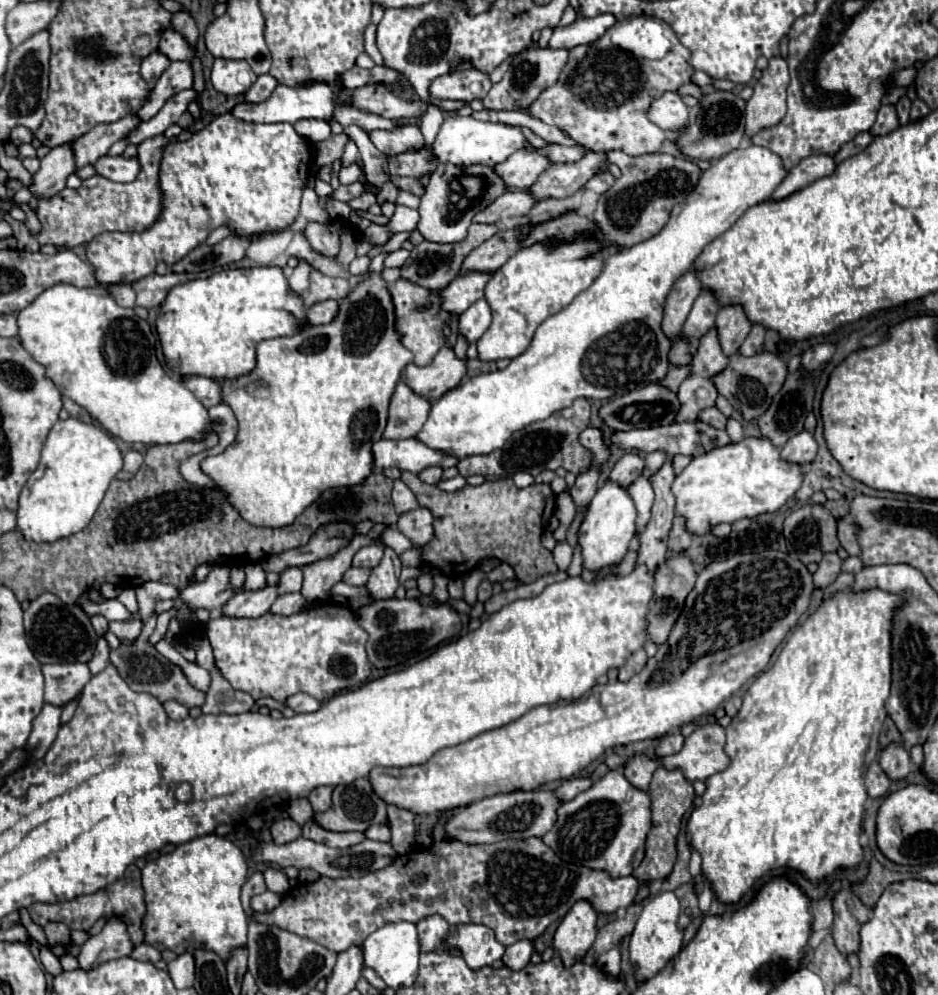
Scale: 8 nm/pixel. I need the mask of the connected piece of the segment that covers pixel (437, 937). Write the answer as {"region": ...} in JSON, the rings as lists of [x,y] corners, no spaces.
{"region":[[[429,915],[417,923],[417,931],[419,931],[421,949],[427,953],[427,951],[435,951],[441,945],[443,937],[449,931],[449,923],[439,915]]]}

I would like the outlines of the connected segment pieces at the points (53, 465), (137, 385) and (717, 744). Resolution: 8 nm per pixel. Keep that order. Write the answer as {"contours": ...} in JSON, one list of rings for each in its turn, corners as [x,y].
{"contours":[[[[77,417],[59,419],[45,441],[39,467],[21,491],[17,529],[31,541],[55,541],[85,529],[121,465],[121,451],[107,431]]],[[[65,283],[53,285],[53,287],[45,289],[29,307],[25,307],[23,311],[19,311],[19,315],[17,315],[17,325],[19,325],[19,339],[21,339],[23,347],[27,349],[27,353],[29,353],[37,363],[41,363],[41,365],[45,367],[47,377],[49,377],[51,381],[55,381],[57,389],[59,389],[63,395],[71,397],[77,405],[85,407],[85,409],[91,413],[91,417],[95,417],[111,435],[121,437],[123,441],[131,441],[131,443],[139,441],[139,443],[145,443],[145,445],[169,445],[169,443],[181,443],[181,441],[187,441],[187,439],[191,439],[191,441],[201,441],[201,439],[207,437],[209,431],[213,431],[213,425],[221,425],[221,421],[213,421],[213,419],[209,417],[209,413],[207,413],[207,409],[203,407],[203,403],[201,403],[181,381],[171,379],[171,377],[163,371],[163,367],[159,365],[157,355],[155,355],[155,335],[151,333],[149,323],[143,321],[141,317],[137,317],[133,309],[119,307],[119,305],[115,303],[115,299],[111,297],[111,293],[107,291],[107,287],[103,287],[103,285],[85,287],[85,289],[73,287],[73,285],[65,285]]],[[[719,723],[697,727],[683,743],[683,749],[671,757],[659,759],[667,769],[679,767],[689,781],[705,781],[709,775],[727,769],[731,759],[725,753],[725,729]]]]}

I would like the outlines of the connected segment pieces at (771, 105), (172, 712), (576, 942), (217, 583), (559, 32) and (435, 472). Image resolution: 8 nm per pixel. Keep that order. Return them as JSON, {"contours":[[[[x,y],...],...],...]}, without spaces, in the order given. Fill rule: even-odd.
{"contours":[[[[779,57],[769,59],[769,67],[763,71],[761,79],[753,87],[753,95],[747,101],[747,123],[745,133],[753,135],[765,127],[779,123],[787,111],[785,97],[789,85],[787,61]]],[[[165,701],[165,703],[163,703],[163,707],[165,707],[167,715],[169,715],[171,719],[175,719],[175,721],[185,719],[185,717],[189,715],[189,709],[187,709],[185,705],[179,705],[177,701]]],[[[581,899],[563,917],[553,937],[553,947],[561,955],[563,965],[571,967],[575,961],[583,959],[587,949],[593,945],[595,935],[597,913],[589,901]]],[[[213,565],[205,581],[193,583],[185,587],[179,595],[185,603],[189,603],[193,609],[207,609],[207,611],[221,611],[223,605],[233,597],[231,589],[231,569]]],[[[605,13],[605,15],[597,15],[593,19],[587,17],[579,17],[575,19],[571,25],[567,27],[555,27],[553,35],[549,39],[549,47],[551,49],[573,49],[577,45],[589,45],[595,43],[599,37],[603,37],[603,33],[615,23],[615,17]]],[[[427,467],[425,471],[419,473],[419,479],[425,481],[425,483],[439,483],[441,473],[443,473],[443,469],[439,469],[439,467]]]]}

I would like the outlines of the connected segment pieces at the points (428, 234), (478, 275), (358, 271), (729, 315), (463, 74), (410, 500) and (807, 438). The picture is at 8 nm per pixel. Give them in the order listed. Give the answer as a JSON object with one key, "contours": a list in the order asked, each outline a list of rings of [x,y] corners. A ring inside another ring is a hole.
{"contours":[[[[439,163],[435,173],[431,173],[429,185],[425,187],[425,193],[421,197],[421,205],[419,205],[421,219],[417,229],[427,241],[435,241],[435,243],[463,241],[475,213],[491,205],[503,193],[507,193],[507,185],[503,185],[503,179],[489,165],[457,167],[457,165]]],[[[467,271],[465,275],[455,277],[455,281],[441,291],[441,307],[449,313],[463,313],[471,303],[483,297],[485,285],[491,277],[493,273],[487,271]]],[[[355,257],[353,261],[351,261],[351,265],[349,265],[349,273],[351,275],[363,275],[365,271],[367,271],[367,267],[369,267],[369,257]]],[[[725,305],[717,313],[715,327],[719,333],[723,353],[731,355],[745,341],[749,329],[751,329],[751,321],[747,319],[743,305]]],[[[477,69],[467,71],[451,71],[443,77],[437,77],[429,85],[431,97],[441,99],[461,99],[471,103],[473,99],[483,99],[491,89],[491,81],[485,73]]],[[[397,479],[395,481],[395,485],[393,485],[393,505],[395,505],[395,511],[401,515],[401,513],[405,513],[405,511],[411,511],[413,507],[415,507],[415,495],[409,491],[409,489],[405,489],[407,493],[403,493],[403,487],[405,485],[401,485],[403,481],[401,479]],[[399,505],[401,507],[411,507],[411,509],[399,509]]],[[[801,431],[799,435],[791,437],[791,441],[785,443],[785,447],[781,449],[781,459],[791,461],[791,463],[811,463],[817,455],[817,441],[813,437],[811,431]]]]}

